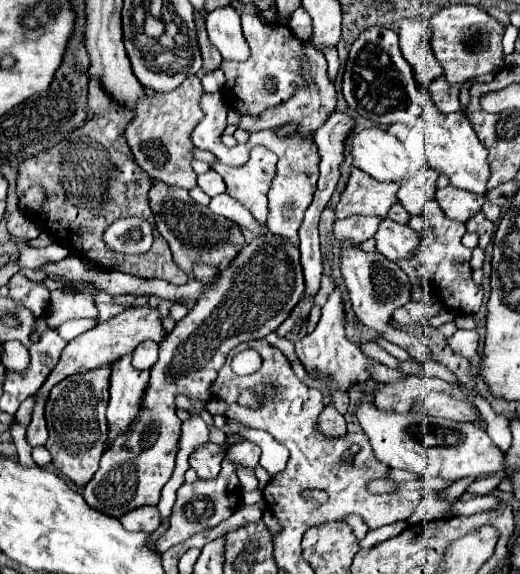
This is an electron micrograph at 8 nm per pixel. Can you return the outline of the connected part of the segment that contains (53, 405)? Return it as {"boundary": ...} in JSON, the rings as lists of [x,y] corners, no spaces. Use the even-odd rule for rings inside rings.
{"boundary":[[[111,366],[99,370],[87,370],[83,376],[73,374],[51,388],[45,404],[45,420],[49,440],[45,448],[51,452],[53,466],[75,482],[79,488],[85,486],[99,468],[99,458],[107,442],[107,402],[109,402],[109,372]]]}

